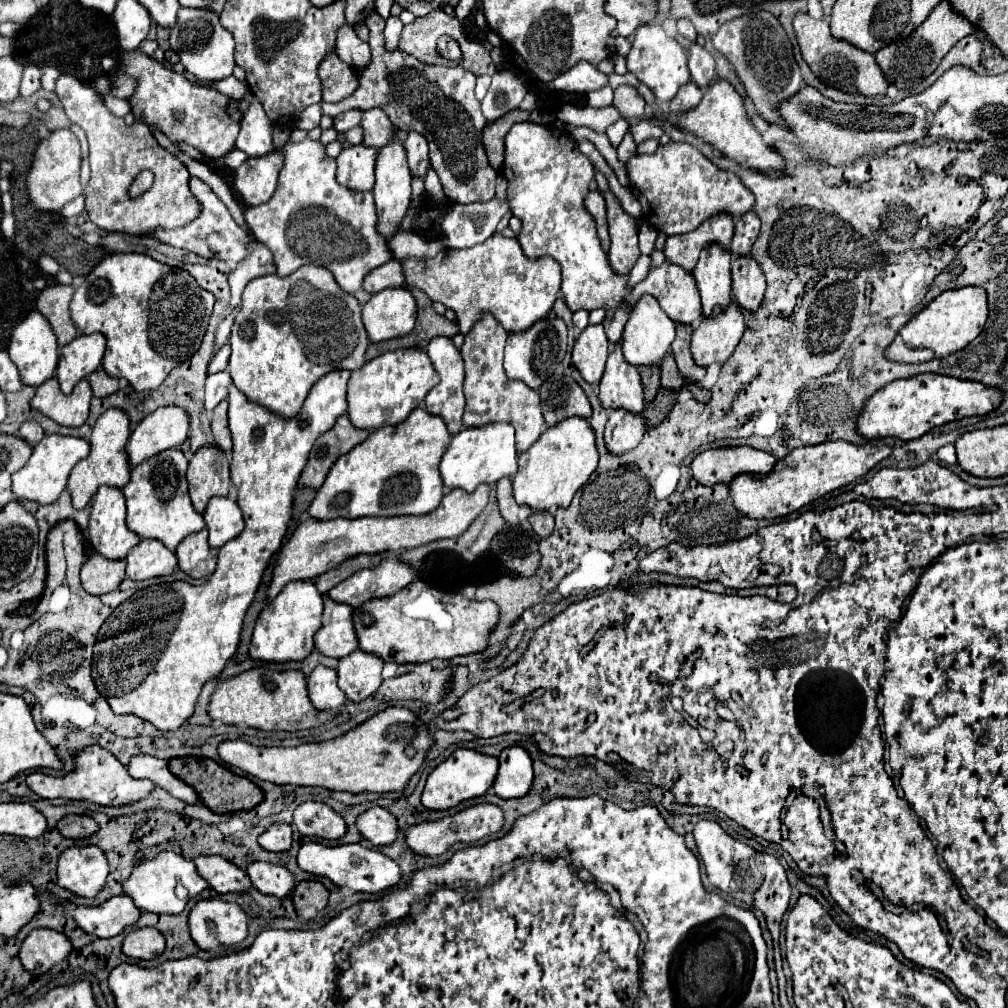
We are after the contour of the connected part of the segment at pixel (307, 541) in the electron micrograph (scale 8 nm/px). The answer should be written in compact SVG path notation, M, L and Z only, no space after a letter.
M480 484L472 496L468 492L450 490L440 506L424 516L400 516L400 518L388 518L388 520L372 520L372 518L360 518L360 520L304 520L300 526L294 530L290 540L282 546L276 566L272 572L272 582L268 588L268 600L276 598L280 590L292 582L292 580L314 580L320 574L336 568L344 560L358 556L358 554L394 554L400 556L404 550L418 548L422 544L442 540L442 538L456 538L460 536L472 522L474 518L486 508L488 504L488 486Z

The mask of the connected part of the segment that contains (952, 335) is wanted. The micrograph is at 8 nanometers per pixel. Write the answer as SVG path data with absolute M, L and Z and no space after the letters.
M966 286L958 290L946 290L936 300L932 300L922 312L912 316L912 320L898 332L886 356L896 362L928 362L934 358L944 358L952 352L966 348L984 328L988 320L988 296L984 288Z

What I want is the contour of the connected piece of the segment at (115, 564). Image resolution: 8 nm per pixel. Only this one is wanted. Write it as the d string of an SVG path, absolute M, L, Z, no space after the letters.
M92 554L82 566L82 586L90 594L106 594L120 586L126 578L126 562L124 560L104 560L100 554Z

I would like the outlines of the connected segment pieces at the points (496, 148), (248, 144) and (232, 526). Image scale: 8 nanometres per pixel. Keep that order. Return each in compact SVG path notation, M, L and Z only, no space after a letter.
M538 108L536 110L530 110L530 112L508 112L506 116L494 120L494 122L488 122L486 128L484 128L484 136L482 136L482 142L484 142L484 148L486 148L486 156L492 164L492 168L500 170L502 168L502 162L504 162L504 138L510 130L512 124L516 122L538 122L538 124L544 124L544 126L552 126L556 120L556 114L550 112L550 116L544 112L540 112Z
M246 92L244 100L248 102L248 110L244 114L244 128L240 130L236 148L246 152L250 158L278 152L280 148L276 148L272 142L272 124L264 114L260 100L252 96L252 92Z
M228 496L208 502L208 508L204 512L204 522L206 522L206 528L210 530L208 542L214 548L224 546L244 530L242 510L238 502Z

